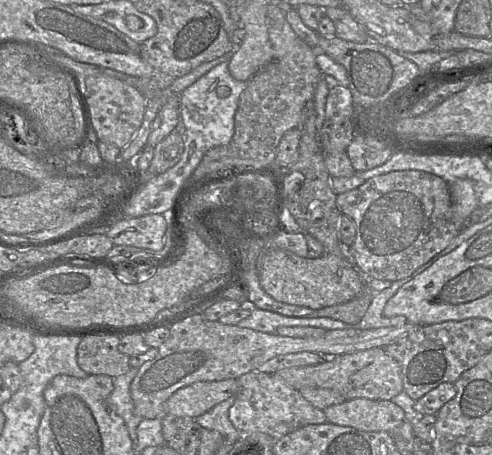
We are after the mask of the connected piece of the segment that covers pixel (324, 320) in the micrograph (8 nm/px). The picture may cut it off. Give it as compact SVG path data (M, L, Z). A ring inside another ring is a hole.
M255 308L250 315L241 320L239 327L274 334L281 326L309 326L325 330L343 329L347 325L328 317L290 317L272 311Z

